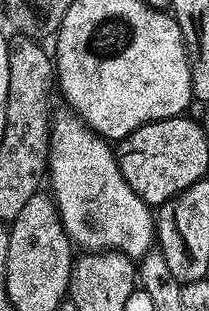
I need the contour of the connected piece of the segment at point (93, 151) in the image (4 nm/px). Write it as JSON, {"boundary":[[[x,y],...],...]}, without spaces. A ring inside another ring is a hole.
{"boundary":[[[55,116],[50,127],[48,189],[50,185],[62,226],[79,250],[122,253],[131,259],[145,257],[156,241],[156,217],[151,206],[128,187],[111,142],[77,116],[69,116]]]}

